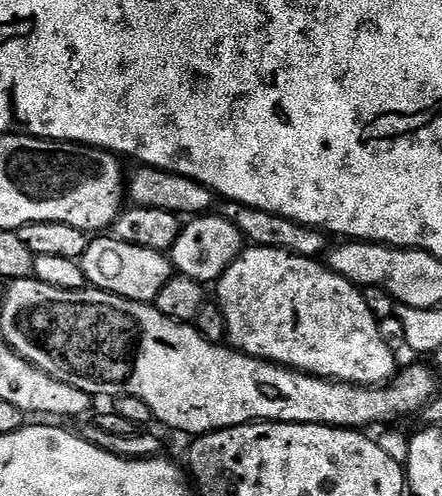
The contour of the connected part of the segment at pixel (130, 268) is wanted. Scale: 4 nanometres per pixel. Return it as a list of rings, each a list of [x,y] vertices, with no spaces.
[[[97,236],[90,241],[87,252],[80,258],[81,270],[90,287],[106,290],[120,298],[146,304],[156,303],[163,284],[171,280],[175,273],[168,253],[135,244],[120,242],[112,236]]]

